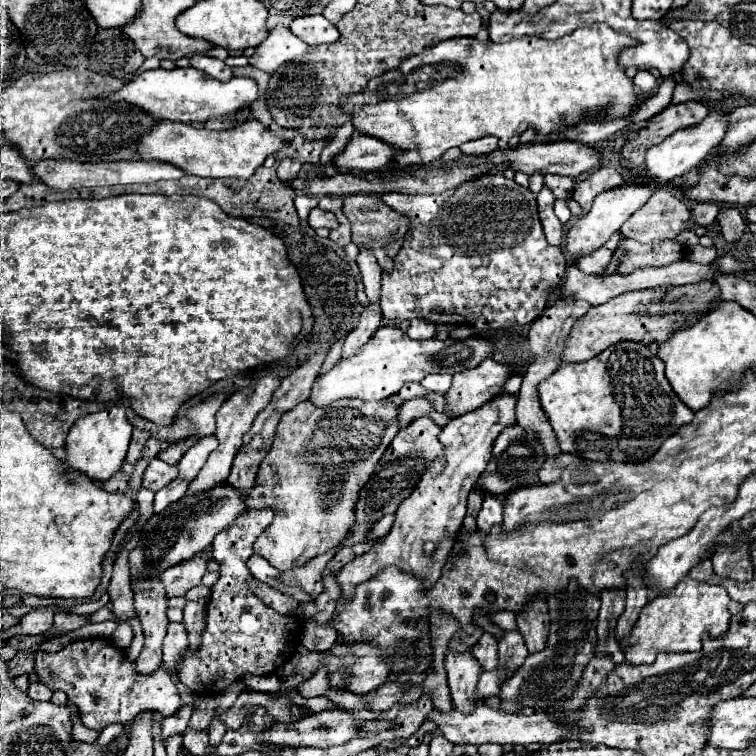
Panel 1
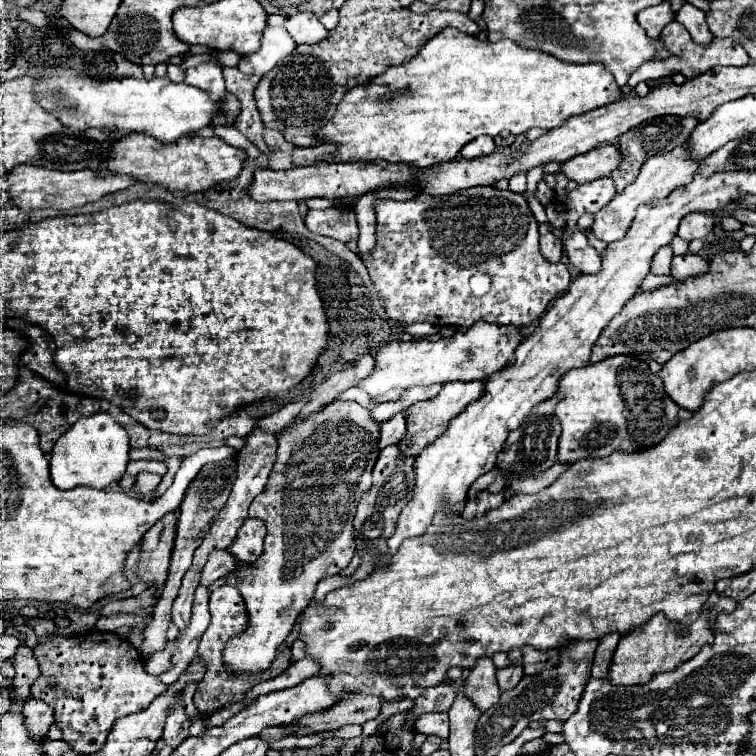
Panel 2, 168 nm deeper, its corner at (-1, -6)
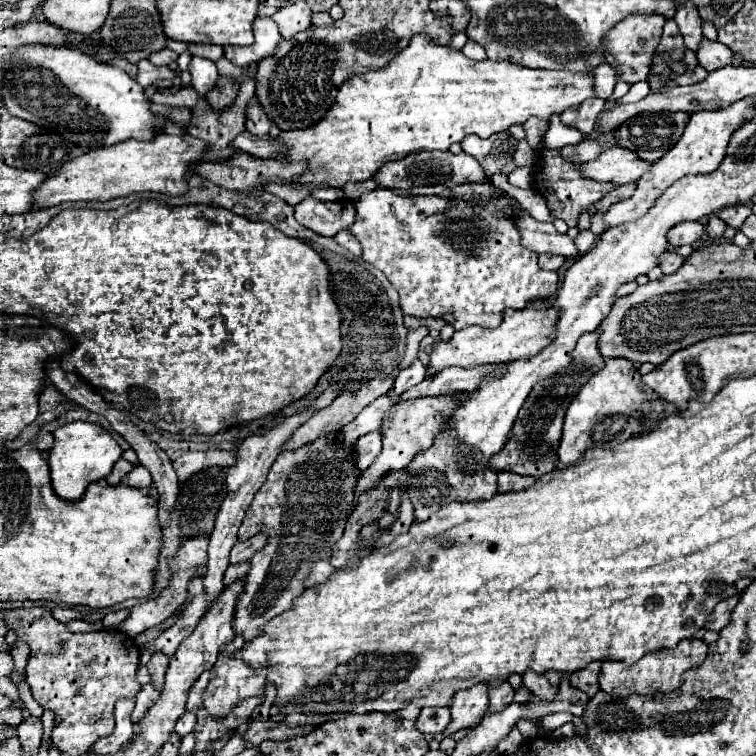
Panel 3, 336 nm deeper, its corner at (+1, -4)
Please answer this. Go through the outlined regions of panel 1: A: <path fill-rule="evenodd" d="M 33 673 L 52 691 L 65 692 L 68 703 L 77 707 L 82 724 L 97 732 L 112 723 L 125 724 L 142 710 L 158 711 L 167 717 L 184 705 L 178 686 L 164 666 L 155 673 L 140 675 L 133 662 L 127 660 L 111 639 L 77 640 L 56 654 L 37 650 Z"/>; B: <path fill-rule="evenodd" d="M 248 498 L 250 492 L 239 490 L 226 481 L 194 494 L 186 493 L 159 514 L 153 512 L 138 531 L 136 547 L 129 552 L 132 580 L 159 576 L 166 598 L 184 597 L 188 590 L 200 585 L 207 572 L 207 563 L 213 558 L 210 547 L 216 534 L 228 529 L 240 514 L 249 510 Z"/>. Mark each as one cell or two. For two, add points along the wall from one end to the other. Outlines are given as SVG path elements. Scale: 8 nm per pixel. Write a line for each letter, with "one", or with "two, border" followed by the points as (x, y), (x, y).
A: one
B: two, border (209, 550), (204, 550), (188, 560), (172, 565), (158, 575)

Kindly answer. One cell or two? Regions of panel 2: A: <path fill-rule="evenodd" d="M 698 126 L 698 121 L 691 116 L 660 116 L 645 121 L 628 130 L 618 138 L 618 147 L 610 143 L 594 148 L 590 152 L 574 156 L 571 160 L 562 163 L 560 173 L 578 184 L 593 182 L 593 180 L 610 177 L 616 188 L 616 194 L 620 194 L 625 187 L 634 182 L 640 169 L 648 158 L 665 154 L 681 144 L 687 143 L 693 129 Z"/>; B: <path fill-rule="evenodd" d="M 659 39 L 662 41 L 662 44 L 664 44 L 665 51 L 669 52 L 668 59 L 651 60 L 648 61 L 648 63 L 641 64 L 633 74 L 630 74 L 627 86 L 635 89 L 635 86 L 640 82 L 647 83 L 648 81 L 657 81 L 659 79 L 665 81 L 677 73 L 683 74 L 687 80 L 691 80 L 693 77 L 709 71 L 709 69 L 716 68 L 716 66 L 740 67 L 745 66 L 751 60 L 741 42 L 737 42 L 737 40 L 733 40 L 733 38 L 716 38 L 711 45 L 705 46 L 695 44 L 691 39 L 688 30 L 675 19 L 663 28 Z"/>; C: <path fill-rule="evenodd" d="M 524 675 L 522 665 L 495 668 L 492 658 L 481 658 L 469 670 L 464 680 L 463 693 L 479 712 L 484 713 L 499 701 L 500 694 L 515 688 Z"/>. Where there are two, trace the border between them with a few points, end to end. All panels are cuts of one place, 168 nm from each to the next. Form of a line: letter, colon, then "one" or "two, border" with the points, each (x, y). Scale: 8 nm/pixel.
A: two, border (618, 147), (622, 159), (610, 176)
B: one
C: two, border (498, 669), (495, 672), (495, 678), (498, 688), (502, 692)

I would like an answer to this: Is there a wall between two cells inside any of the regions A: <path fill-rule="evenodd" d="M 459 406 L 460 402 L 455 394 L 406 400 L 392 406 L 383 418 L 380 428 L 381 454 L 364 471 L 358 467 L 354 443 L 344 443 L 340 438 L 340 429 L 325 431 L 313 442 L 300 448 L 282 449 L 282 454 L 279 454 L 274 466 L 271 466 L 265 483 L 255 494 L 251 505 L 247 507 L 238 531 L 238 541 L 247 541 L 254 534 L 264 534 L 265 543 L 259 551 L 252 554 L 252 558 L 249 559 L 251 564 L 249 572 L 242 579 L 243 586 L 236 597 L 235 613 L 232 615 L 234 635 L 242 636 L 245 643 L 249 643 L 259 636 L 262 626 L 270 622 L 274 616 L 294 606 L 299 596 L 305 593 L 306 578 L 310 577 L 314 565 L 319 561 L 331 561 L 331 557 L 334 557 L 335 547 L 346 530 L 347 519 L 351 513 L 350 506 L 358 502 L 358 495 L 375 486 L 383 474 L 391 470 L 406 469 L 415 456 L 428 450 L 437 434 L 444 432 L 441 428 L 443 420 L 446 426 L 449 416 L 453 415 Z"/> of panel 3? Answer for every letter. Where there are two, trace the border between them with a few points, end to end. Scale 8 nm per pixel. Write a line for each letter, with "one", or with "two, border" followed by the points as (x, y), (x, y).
A: two, border (362, 471), (354, 489), (353, 501), (355, 503)

